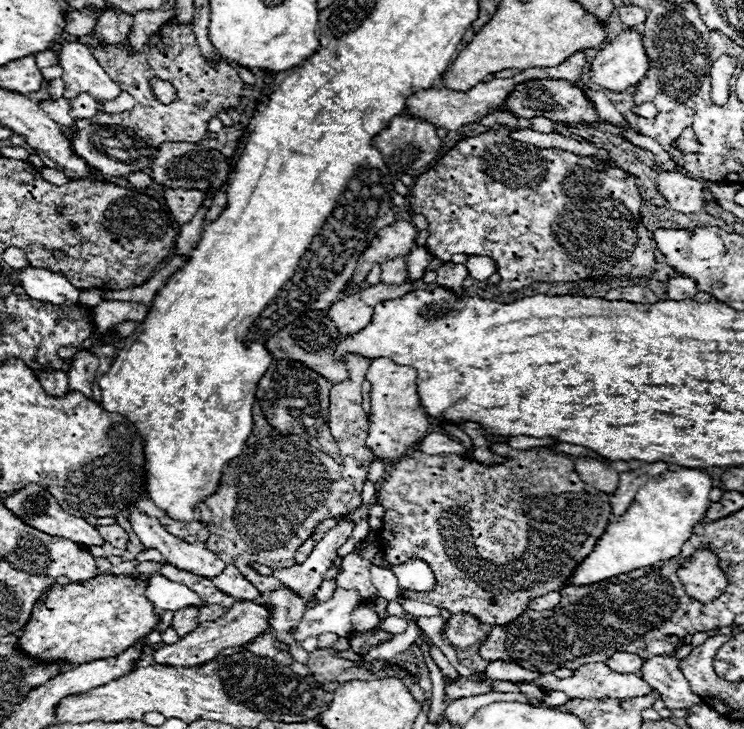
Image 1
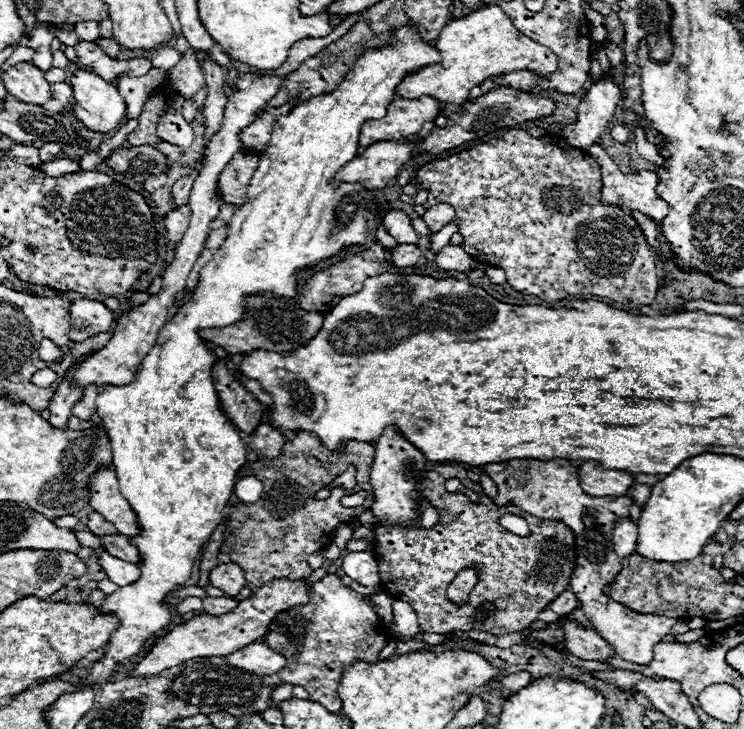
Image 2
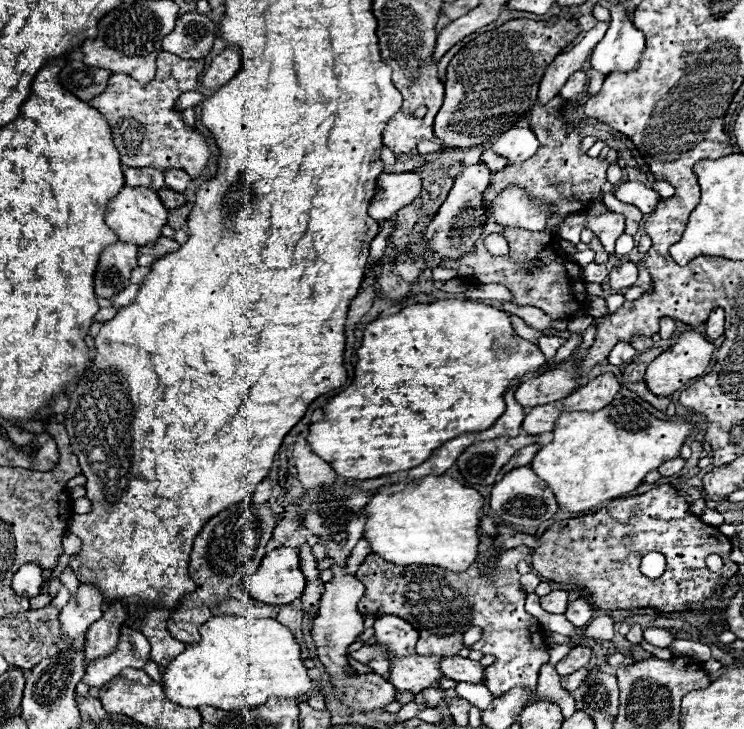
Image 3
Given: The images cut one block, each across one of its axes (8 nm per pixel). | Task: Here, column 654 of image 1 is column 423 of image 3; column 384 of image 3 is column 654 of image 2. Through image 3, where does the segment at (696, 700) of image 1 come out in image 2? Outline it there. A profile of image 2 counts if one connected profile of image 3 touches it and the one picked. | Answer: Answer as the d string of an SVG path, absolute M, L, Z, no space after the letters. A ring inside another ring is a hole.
M514 458L500 464L484 466L484 472L496 482L498 496L496 504L502 506L508 500L514 502L520 510L534 514L538 518L562 520L576 534L576 570L572 574L570 590L578 594L582 610L594 630L614 648L614 652L632 664L650 664L654 658L654 646L668 634L684 634L688 626L682 620L672 620L666 616L638 614L608 600L602 588L612 582L622 570L622 558L614 552L612 544L612 526L616 518L628 516L632 500L628 496L604 496L594 498L582 492L578 484L576 468L568 460L534 460L534 458Z

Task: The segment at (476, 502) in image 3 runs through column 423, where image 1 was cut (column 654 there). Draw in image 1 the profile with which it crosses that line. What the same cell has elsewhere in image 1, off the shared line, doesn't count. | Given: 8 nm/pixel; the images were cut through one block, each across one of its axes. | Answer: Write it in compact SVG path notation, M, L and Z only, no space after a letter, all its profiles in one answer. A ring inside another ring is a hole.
M680 468L678 472L666 470L646 482L638 490L636 502L632 502L628 514L608 524L608 530L604 530L604 536L596 544L596 550L592 550L592 554L574 570L570 584L594 584L678 556L684 542L692 536L692 528L706 520L704 512L710 506L710 490L712 476L698 468Z

